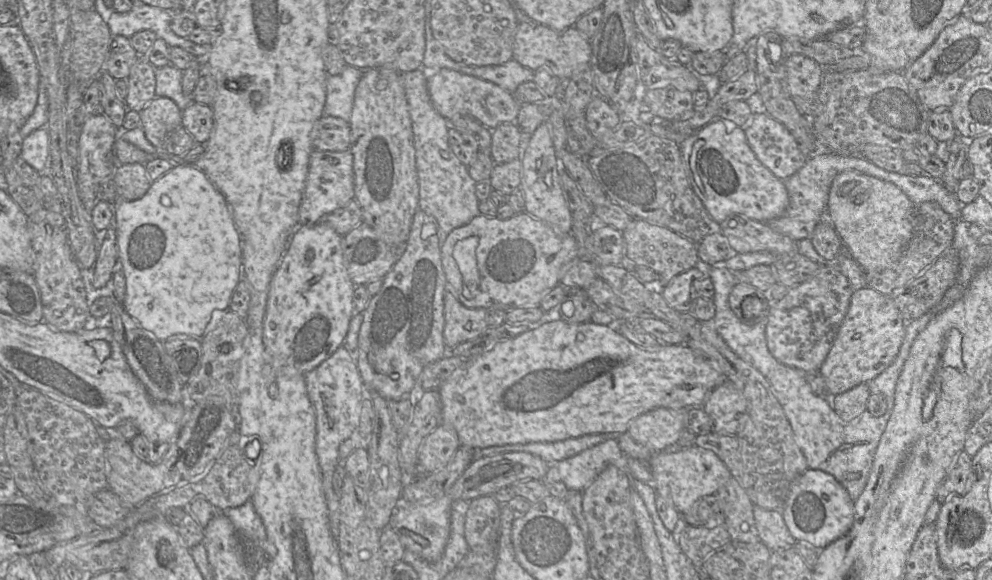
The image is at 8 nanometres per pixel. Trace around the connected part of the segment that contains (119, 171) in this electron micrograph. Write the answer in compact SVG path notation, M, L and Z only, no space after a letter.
M142 163L119 164L112 176L118 198L137 200L148 191L151 180Z

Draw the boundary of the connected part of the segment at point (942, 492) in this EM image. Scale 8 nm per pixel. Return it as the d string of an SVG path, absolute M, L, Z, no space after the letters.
M965 451L955 456L955 462L936 488L936 500L945 503L954 495L966 494L974 485L976 474L972 467L972 457Z

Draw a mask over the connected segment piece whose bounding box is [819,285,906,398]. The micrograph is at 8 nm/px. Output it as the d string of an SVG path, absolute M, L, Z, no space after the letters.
M867 285L854 291L831 349L819 369L827 386L827 396L831 398L862 383L869 383L885 370L899 352L905 325L892 296L881 294Z

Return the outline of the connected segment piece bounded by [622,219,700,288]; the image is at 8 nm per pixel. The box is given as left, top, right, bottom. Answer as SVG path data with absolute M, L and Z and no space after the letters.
M634 219L622 231L626 246L626 257L637 266L654 270L659 275L659 284L654 287L664 287L675 276L695 267L699 262L697 246L699 243L658 225L650 224L642 219Z

